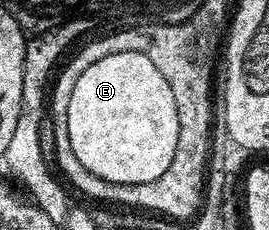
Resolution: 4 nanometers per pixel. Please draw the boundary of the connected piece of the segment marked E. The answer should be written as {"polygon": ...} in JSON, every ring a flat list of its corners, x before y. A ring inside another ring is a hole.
{"polygon":[[146,51,122,52,121,54,109,54,109,58,101,58,101,62,93,62,81,78,77,78,77,86,73,86,73,94,69,98,69,142,73,146,73,154,81,161,81,166,95,172,98,178,107,182,117,181,145,181,157,178,160,172,168,169,173,162,173,150,177,150,177,106,173,106,173,90,169,90,169,82,157,71,157,66,149,62]]}

